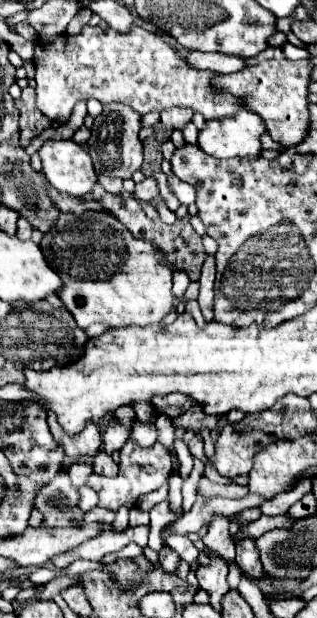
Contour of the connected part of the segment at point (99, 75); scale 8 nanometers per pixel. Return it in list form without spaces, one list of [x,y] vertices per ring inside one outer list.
[[[86,25],[76,37],[60,35],[52,43],[44,39],[34,41],[34,65],[36,65],[36,95],[38,109],[54,121],[68,123],[76,101],[96,97],[102,105],[114,101],[130,105],[138,113],[162,111],[170,107],[190,107],[200,111],[206,119],[232,117],[242,103],[228,95],[216,93],[210,79],[218,73],[192,69],[178,51],[164,43],[160,35],[146,31],[144,27],[132,27],[128,33],[116,29],[100,29]]]

